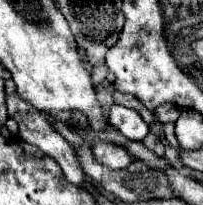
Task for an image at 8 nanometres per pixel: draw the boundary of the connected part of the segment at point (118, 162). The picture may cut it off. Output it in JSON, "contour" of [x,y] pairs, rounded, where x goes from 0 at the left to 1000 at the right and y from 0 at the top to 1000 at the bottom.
{"contour":[[[468,688],[458,746],[498,805],[527,805],[547,824],[606,824],[645,795],[645,756],[606,717],[567,717],[517,688]]]}

